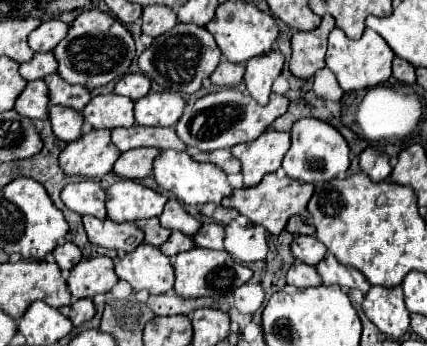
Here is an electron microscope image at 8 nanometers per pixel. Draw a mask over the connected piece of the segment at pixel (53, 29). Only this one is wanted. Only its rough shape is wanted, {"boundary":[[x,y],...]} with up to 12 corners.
{"boundary":[[59,19],[45,21],[29,33],[33,51],[51,51],[67,37]]}

